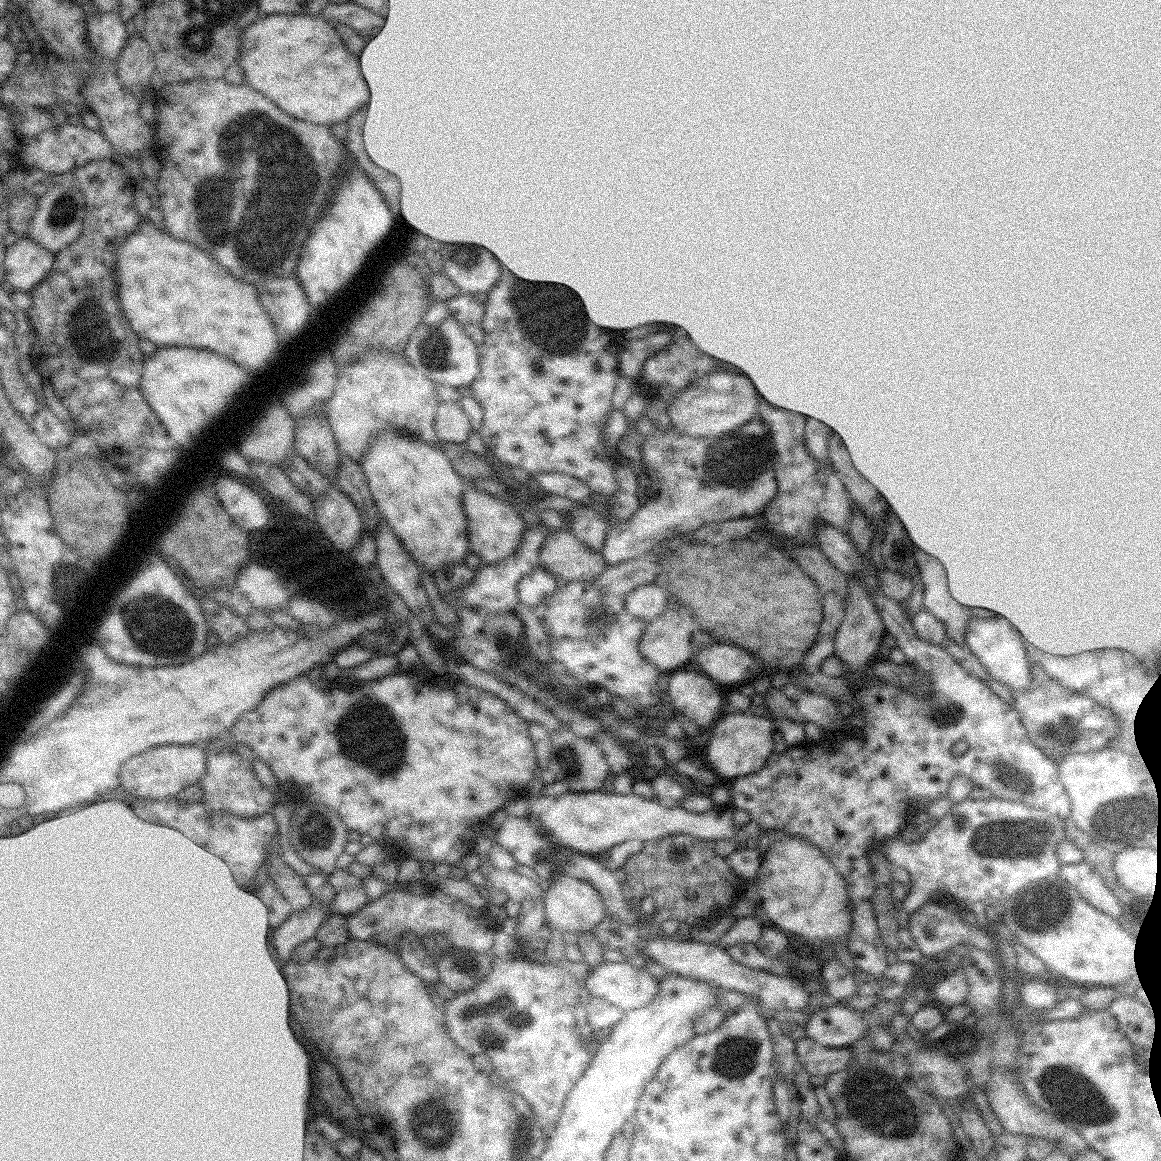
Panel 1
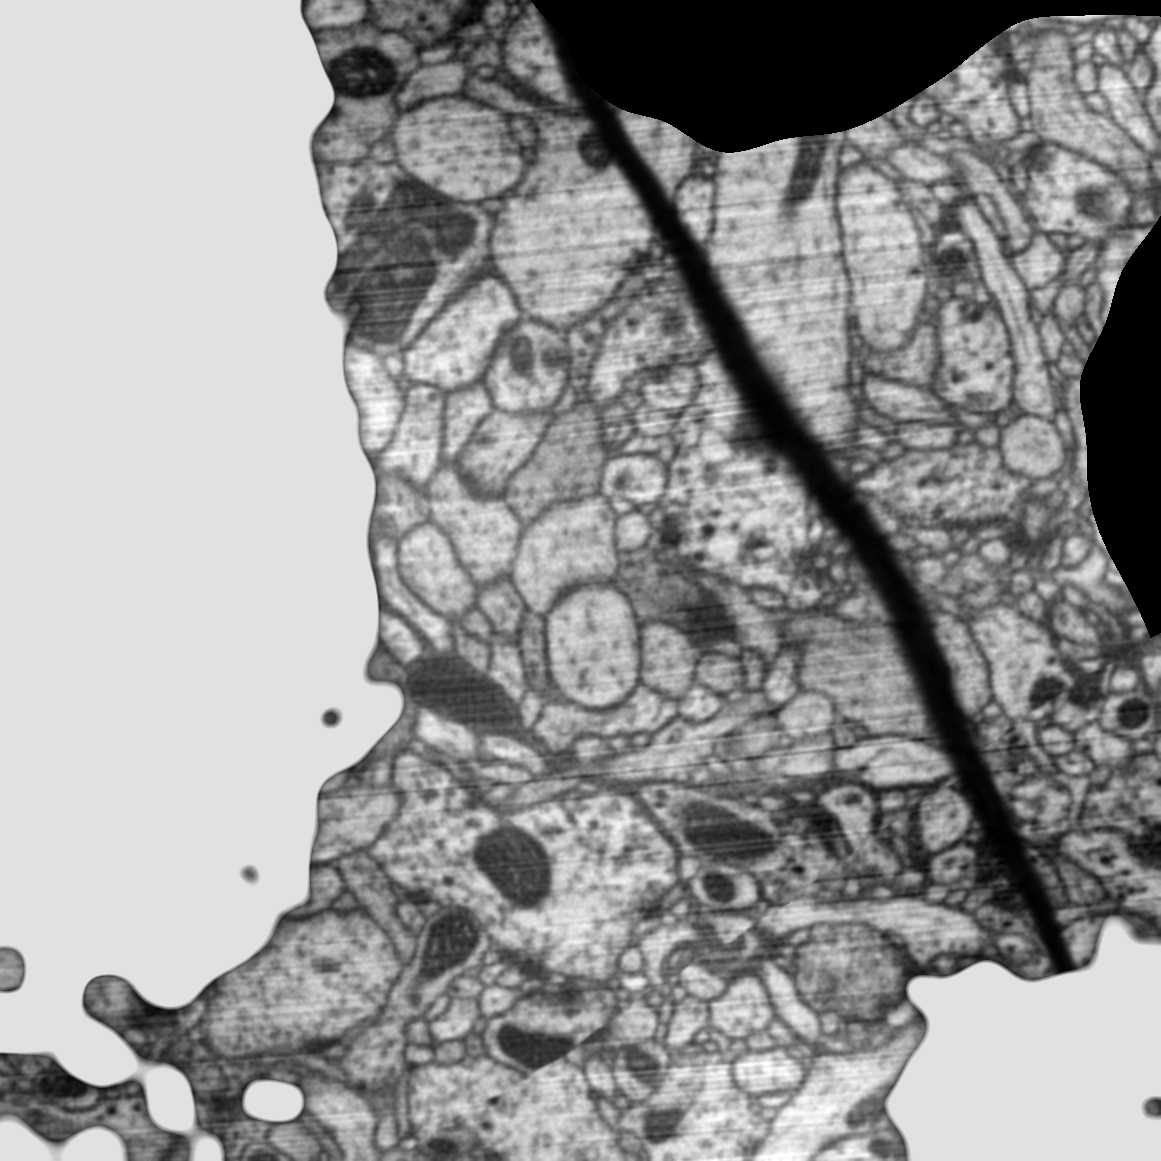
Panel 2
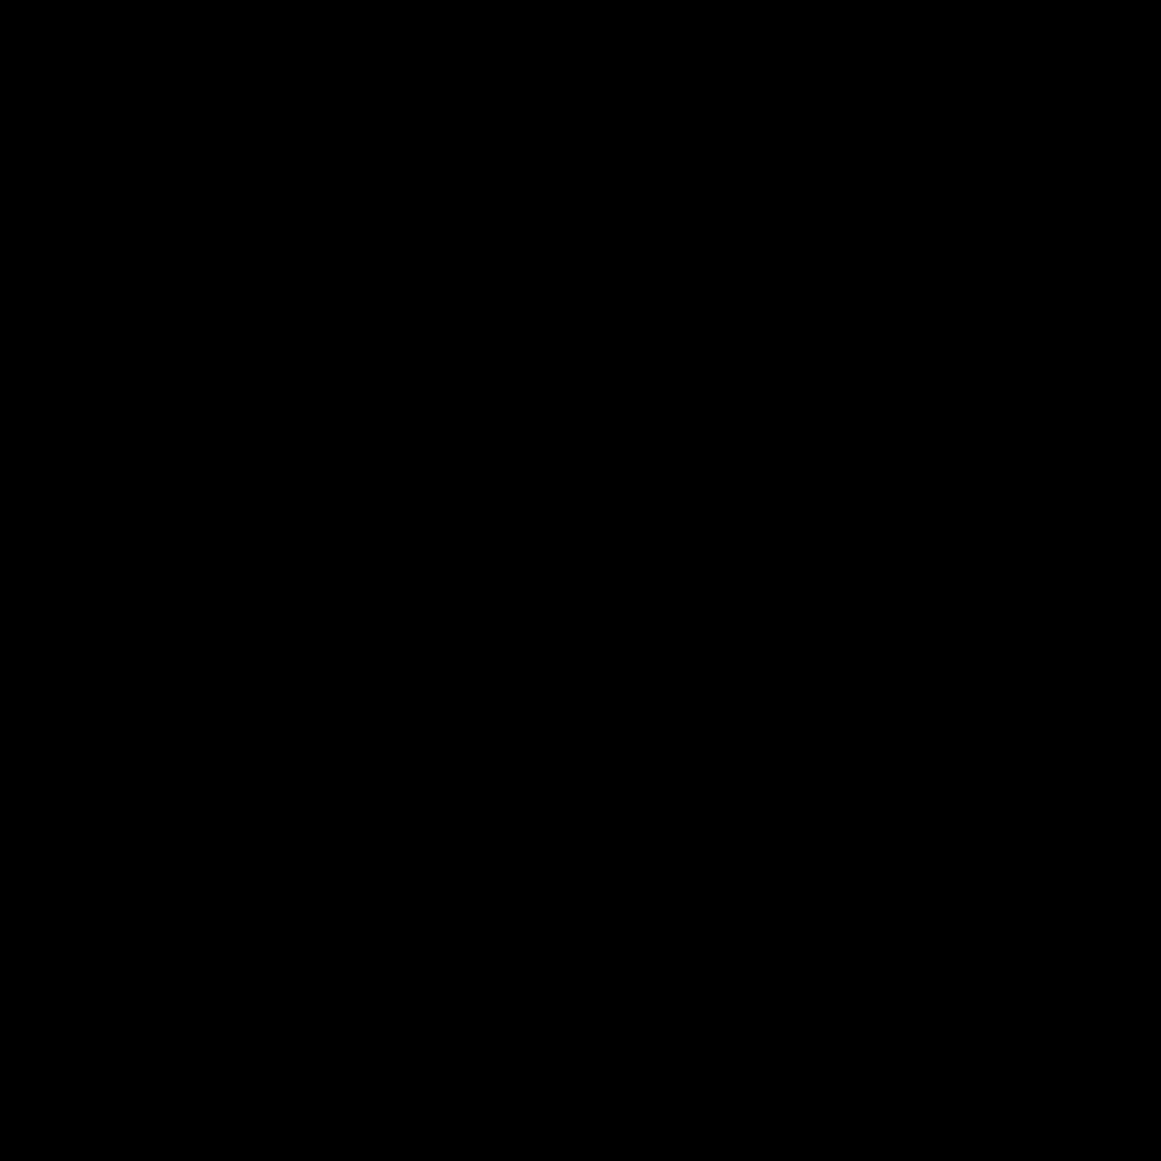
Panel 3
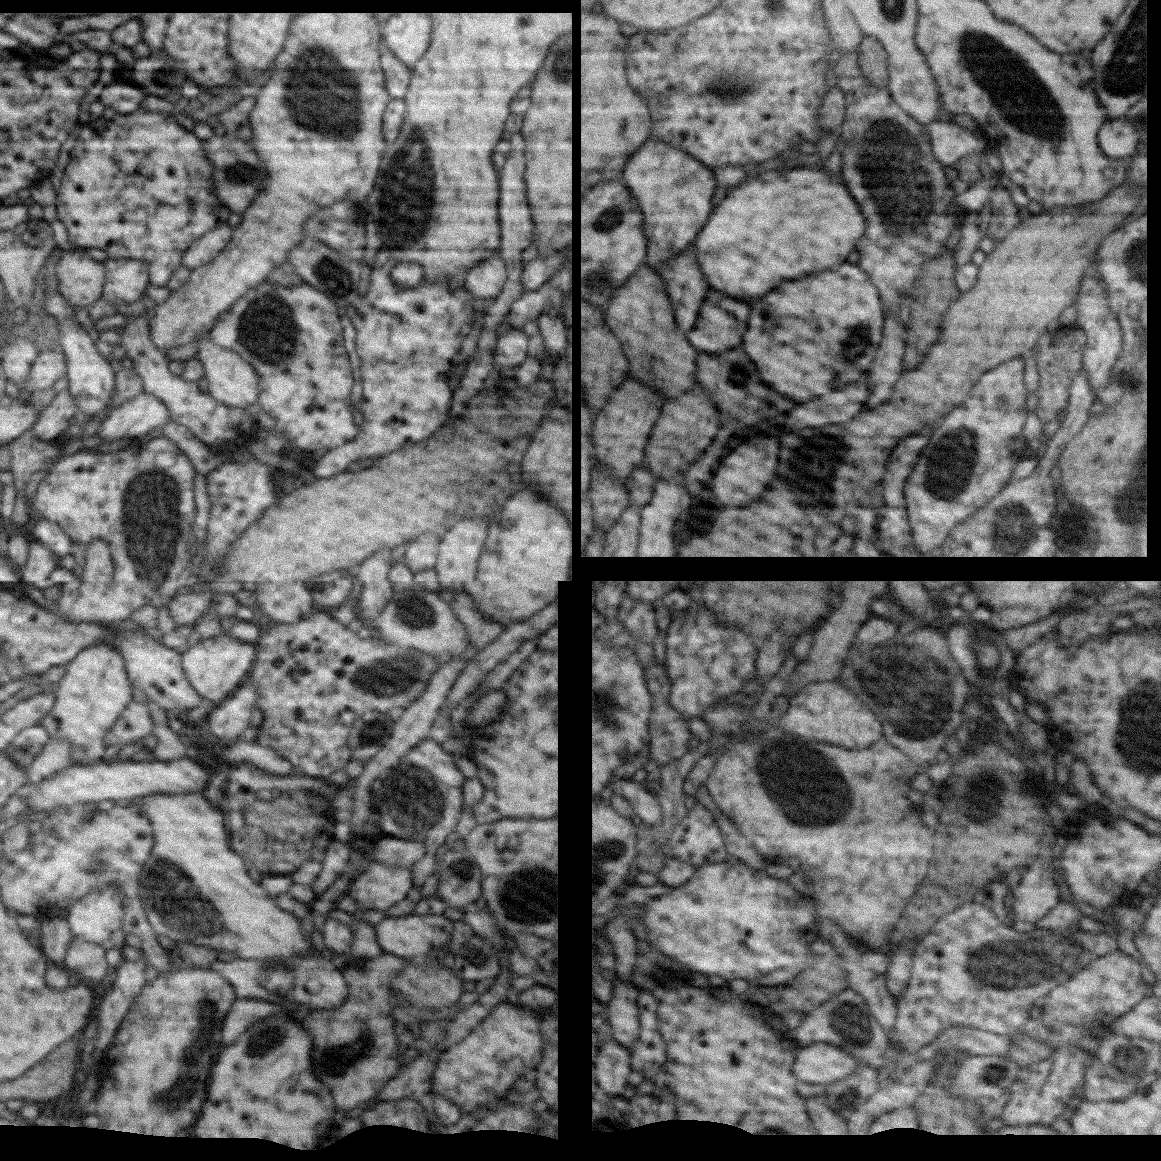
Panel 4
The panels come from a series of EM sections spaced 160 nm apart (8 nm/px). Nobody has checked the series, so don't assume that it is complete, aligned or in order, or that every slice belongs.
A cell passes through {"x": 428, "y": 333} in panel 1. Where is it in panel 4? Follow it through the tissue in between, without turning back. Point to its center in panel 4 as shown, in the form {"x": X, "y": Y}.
{"x": 510, "y": 351}

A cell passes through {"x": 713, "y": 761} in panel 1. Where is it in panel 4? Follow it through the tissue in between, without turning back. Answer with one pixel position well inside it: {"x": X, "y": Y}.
{"x": 217, "y": 666}

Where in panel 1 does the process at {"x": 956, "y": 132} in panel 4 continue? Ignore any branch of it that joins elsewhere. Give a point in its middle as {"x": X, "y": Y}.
{"x": 28, "y": 264}

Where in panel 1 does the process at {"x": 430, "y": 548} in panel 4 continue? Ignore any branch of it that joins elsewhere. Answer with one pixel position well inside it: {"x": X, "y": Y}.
{"x": 563, "y": 555}

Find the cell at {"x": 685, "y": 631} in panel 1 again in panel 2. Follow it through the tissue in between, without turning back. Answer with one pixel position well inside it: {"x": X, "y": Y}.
{"x": 812, "y": 758}

